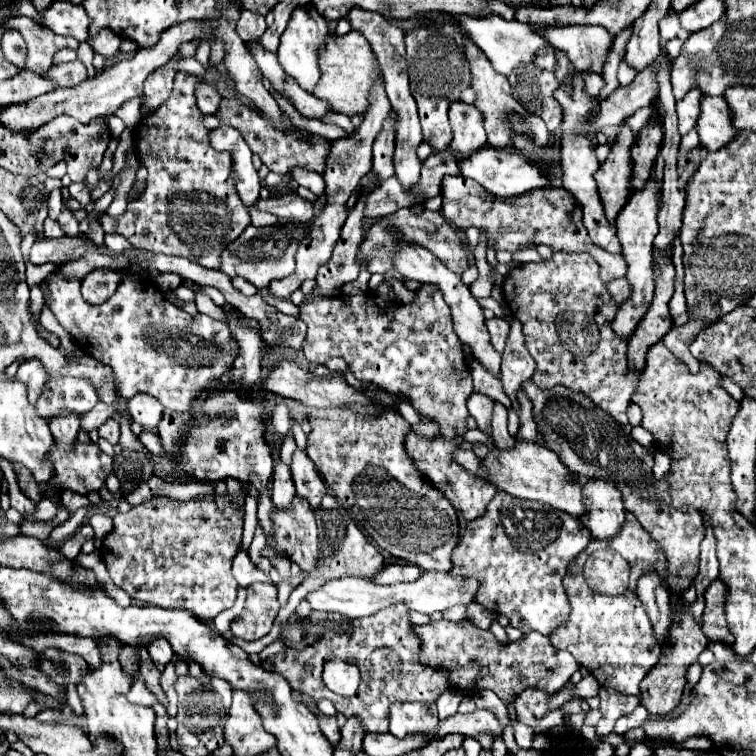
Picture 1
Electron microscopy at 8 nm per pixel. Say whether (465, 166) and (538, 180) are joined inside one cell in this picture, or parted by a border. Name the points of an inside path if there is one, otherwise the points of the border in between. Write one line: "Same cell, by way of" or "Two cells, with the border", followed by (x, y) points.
Same cell, by way of (477, 167)

